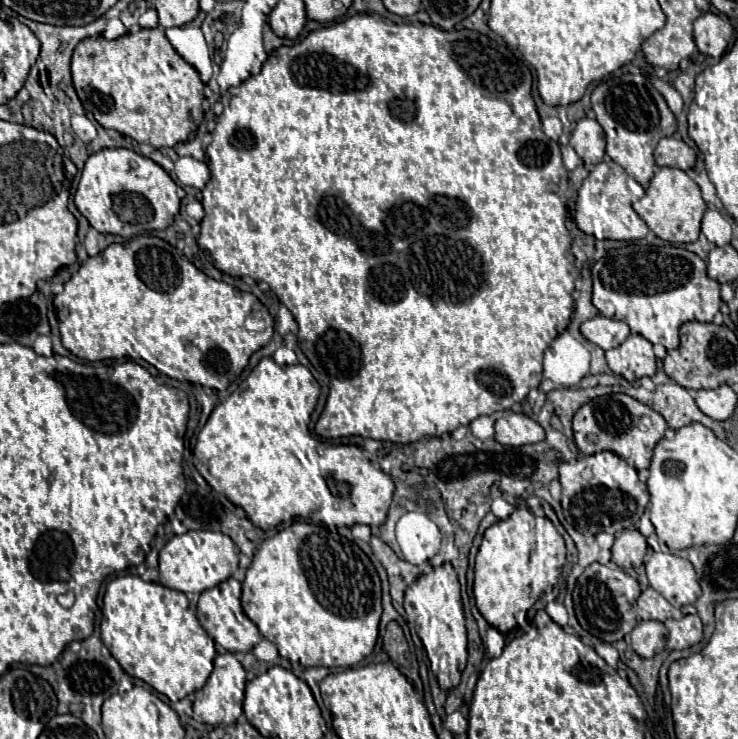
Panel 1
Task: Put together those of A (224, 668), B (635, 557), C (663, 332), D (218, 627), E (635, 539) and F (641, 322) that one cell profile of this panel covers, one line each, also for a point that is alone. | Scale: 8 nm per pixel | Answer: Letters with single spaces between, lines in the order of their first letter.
A
B E
C F
D

